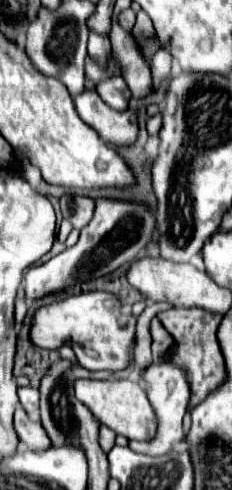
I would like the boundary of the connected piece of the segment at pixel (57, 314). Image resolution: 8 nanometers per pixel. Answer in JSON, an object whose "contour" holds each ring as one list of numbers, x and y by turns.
{"contour":[[81,292,55,300,35,310,29,340,43,350,71,346,79,364,87,370,123,370,131,362,129,346,135,338,135,316,121,312,121,302,109,292]]}

